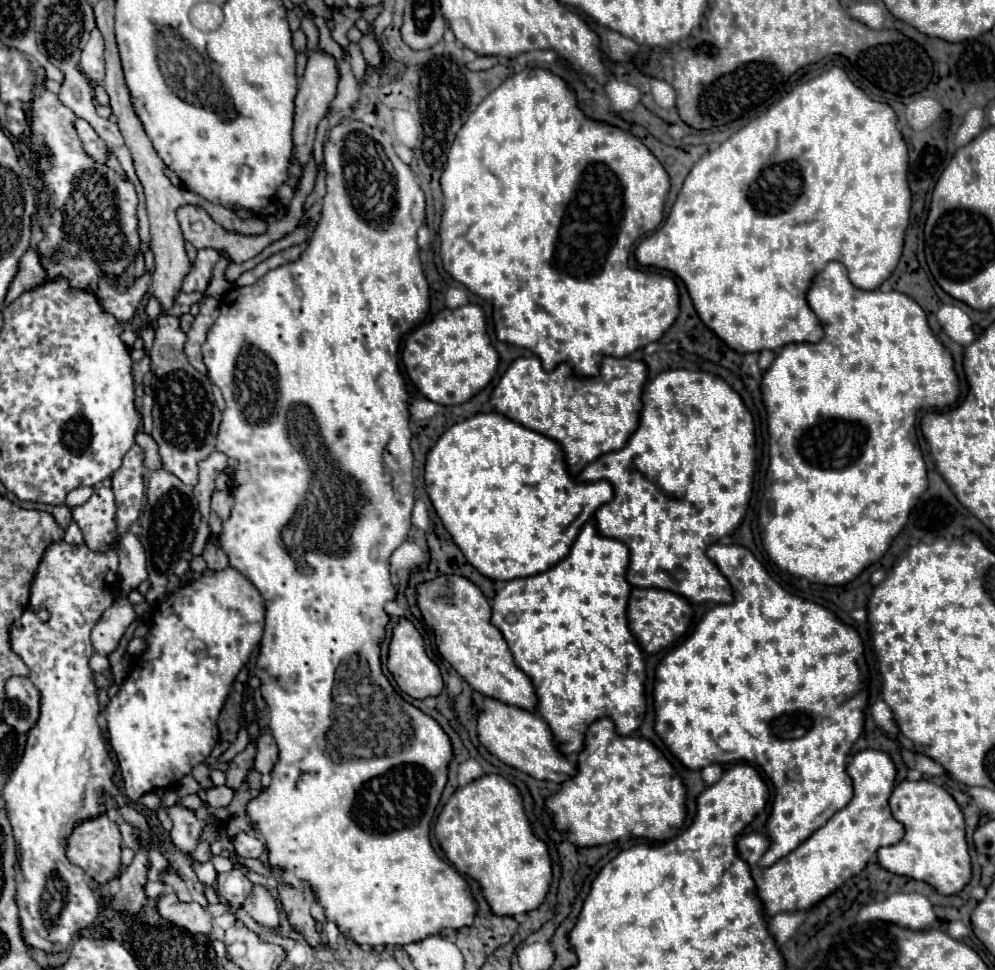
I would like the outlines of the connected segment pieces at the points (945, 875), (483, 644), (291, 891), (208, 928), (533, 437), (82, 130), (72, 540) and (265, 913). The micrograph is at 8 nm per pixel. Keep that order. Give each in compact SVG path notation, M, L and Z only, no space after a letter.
M928 780L898 784L890 796L890 808L896 820L906 828L898 844L878 850L878 862L894 872L914 880L924 880L940 894L952 896L964 890L972 878L972 862L966 842L966 822L956 800L942 788Z
M438 576L418 586L418 608L424 622L434 630L440 654L480 694L508 706L536 712L538 698L532 680L514 664L502 632L492 626L492 608L482 590L464 576Z
M278 884L278 898L282 902L284 912L288 914L290 924L306 936L306 940L316 946L320 934L316 932L316 922L310 914L310 908L316 904L312 890L302 890L290 884Z
M170 890L166 896L158 900L158 912L164 920L192 934L212 932L212 914L198 902L180 902L174 890Z
M488 412L488 414L476 414L472 418L466 418L458 424L454 424L450 430L446 430L440 440L436 442L436 446L430 450L428 458L426 458L426 474L424 474L424 480L428 482L428 496L434 504L434 510L436 514L440 516L440 520L444 522L446 530L452 534L454 542L458 544L458 548L464 552L466 560L478 568L484 576L492 578L492 580L512 580L512 578L524 578L524 576L534 576L534 574L540 574L548 568L552 568L556 562L560 562L562 558L568 556L568 550L572 548L572 542L576 540L576 534L582 530L582 526L596 514L596 510L610 502L614 498L614 488L610 482L606 480L598 480L598 482L576 482L572 478L572 474L568 472L568 466L566 466L566 458L564 458L564 452L560 448L560 444L552 438L546 438L518 422L512 422L510 418L506 418L504 414L498 414L498 412Z
M76 120L76 132L78 132L78 138L80 138L80 142L82 142L82 148L84 148L84 152L92 158L92 160L96 160L96 162L100 162L100 164L106 164L106 160L108 160L108 148L106 148L106 142L94 132L94 128L88 124L88 122L84 122L84 120Z
M72 520L72 522L70 522L70 526L66 528L64 540L66 540L68 544L82 544L82 542L84 542L84 538L82 538L82 534L80 534L80 528L76 526L76 522L74 522L74 520Z
M254 884L250 896L246 898L246 902L242 904L242 908L260 924L276 930L276 926L280 924L280 912L276 908L276 900L272 898L270 890L266 886Z

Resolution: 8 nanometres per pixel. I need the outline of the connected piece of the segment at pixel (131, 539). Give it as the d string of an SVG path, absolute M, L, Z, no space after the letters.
M128 532L120 538L118 554L120 554L118 580L120 580L122 590L128 594L132 590L136 590L144 580L148 580L144 546L132 532Z

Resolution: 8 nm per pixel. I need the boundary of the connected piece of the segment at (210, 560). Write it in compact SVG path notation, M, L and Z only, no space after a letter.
M212 538L208 542L208 546L206 546L202 556L204 556L204 560L206 560L210 570L222 570L222 568L228 566L228 556L224 554L224 550L222 550L222 546L220 546L220 542L216 538Z

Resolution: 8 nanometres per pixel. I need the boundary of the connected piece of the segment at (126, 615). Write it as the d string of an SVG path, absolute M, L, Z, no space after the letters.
M120 596L112 608L108 608L102 618L98 620L98 624L92 628L92 646L98 654L108 656L112 654L118 644L120 638L124 636L126 628L136 620L134 608L130 604L130 600L126 596Z

